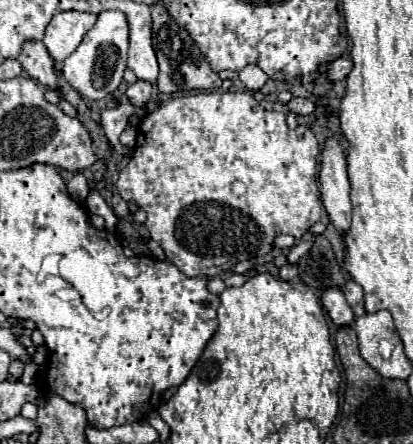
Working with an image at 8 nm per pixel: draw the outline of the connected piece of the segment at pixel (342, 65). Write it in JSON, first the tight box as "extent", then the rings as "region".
{"extent":[328,58,352,80],"region":[[[338,58],[338,60],[334,60],[332,64],[330,64],[330,68],[328,68],[328,78],[330,80],[344,80],[348,74],[350,74],[350,70],[352,70],[352,60],[350,58]]]}

